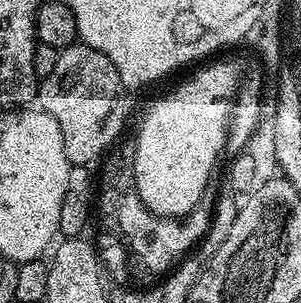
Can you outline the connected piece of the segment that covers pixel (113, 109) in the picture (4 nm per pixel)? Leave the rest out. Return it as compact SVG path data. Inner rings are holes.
M75 42L59 51L52 74L41 77L36 100L43 111L56 118L71 165L90 166L119 143L118 135L125 130L130 116L130 96L107 56L92 46Z

